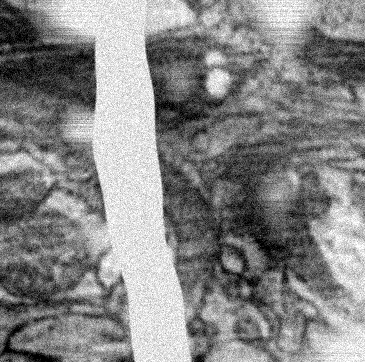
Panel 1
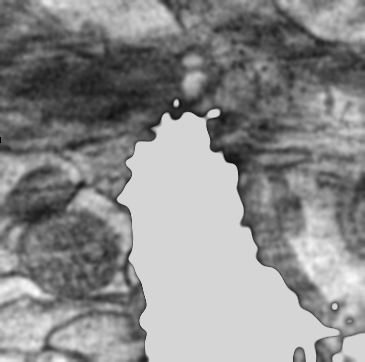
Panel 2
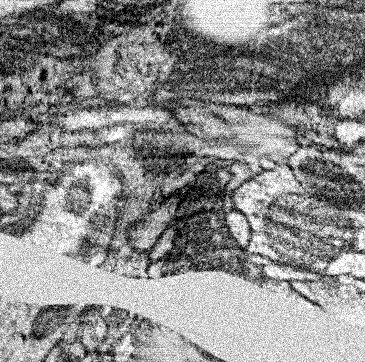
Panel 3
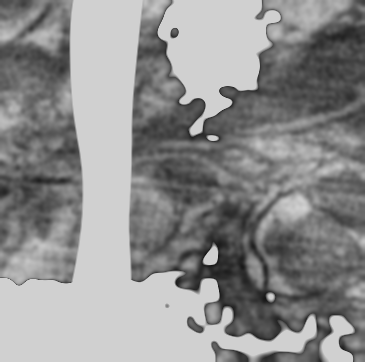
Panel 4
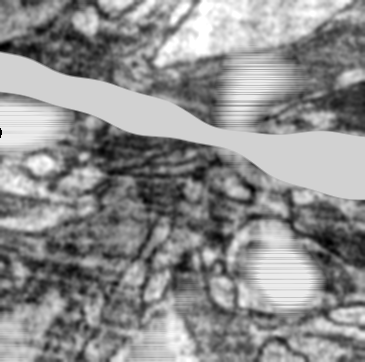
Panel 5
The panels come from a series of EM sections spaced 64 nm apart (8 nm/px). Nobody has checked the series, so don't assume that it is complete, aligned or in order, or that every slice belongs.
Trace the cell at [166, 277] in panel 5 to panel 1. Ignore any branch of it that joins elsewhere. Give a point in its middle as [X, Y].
[231, 258]

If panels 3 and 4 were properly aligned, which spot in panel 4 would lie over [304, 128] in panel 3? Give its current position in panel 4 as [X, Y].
[331, 142]

